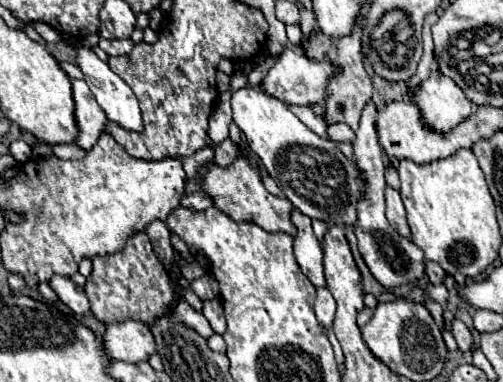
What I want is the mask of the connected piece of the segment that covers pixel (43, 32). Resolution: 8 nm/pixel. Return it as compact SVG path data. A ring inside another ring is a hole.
M34 22L32 24L34 26L34 30L48 42L48 44L52 44L52 42L58 42L58 40L62 40L62 36L60 36L60 32L56 32L52 26L48 26L48 24L44 24L44 22Z

